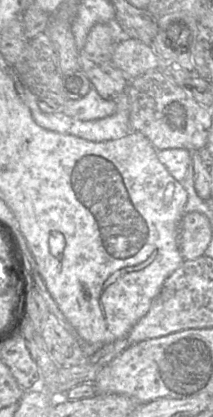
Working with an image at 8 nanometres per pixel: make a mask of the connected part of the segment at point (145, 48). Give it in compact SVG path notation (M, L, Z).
M123 38L116 45L113 61L128 79L134 79L150 70L159 70L162 63L165 63L152 46L133 38Z

